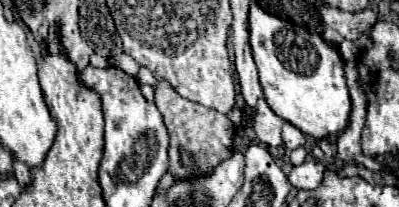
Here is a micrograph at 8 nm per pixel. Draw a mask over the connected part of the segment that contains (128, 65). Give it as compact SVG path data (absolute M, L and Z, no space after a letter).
M126 53L115 54L108 58L109 64L117 68L120 67L128 75L136 77L139 72L140 66L135 62L135 60Z

